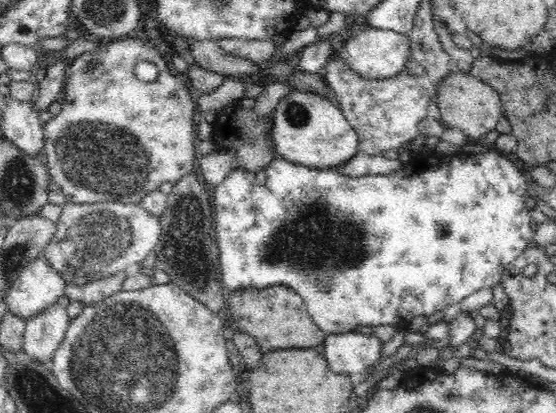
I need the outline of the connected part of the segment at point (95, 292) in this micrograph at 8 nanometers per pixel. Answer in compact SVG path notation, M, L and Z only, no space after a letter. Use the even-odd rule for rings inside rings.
M119 272L108 278L103 278L85 285L70 285L65 288L68 299L81 301L85 305L92 305L102 301L104 297L122 290L124 281L127 279L125 272Z

